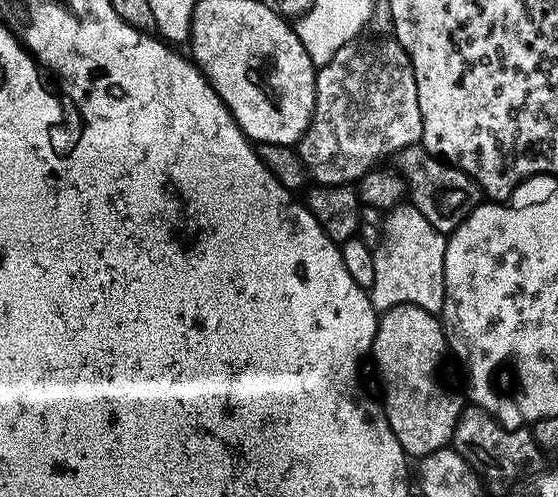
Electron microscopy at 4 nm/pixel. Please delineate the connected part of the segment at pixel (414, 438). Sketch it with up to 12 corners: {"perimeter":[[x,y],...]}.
{"perimeter":[[381,312],[372,360],[407,456],[453,444],[464,400],[438,376],[446,335]]}

